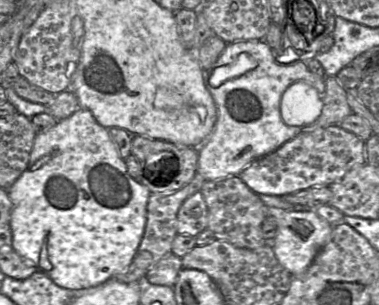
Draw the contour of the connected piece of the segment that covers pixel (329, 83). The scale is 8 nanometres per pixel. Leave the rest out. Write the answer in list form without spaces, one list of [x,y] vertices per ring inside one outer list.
[[[335,76],[325,78],[325,97],[320,116],[310,125],[306,125],[303,132],[310,132],[317,128],[338,124],[352,112],[347,101],[347,89],[345,89]]]

